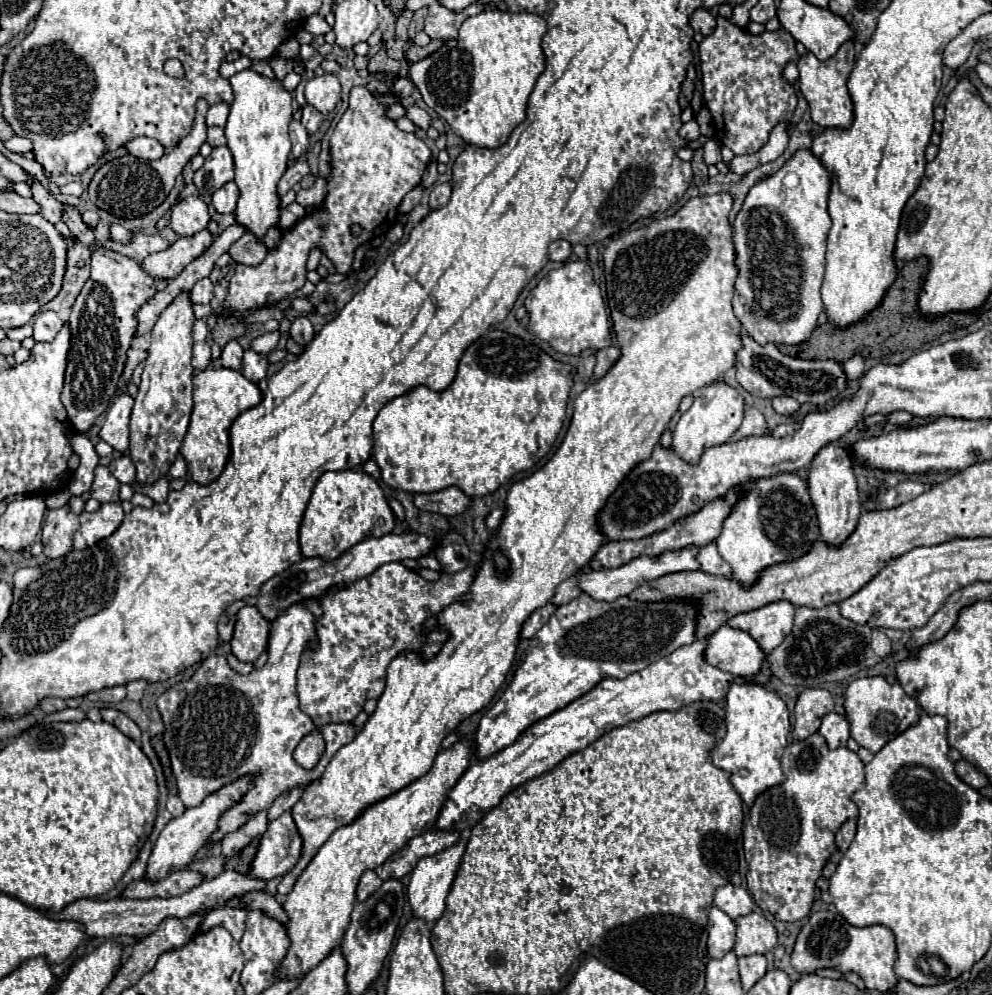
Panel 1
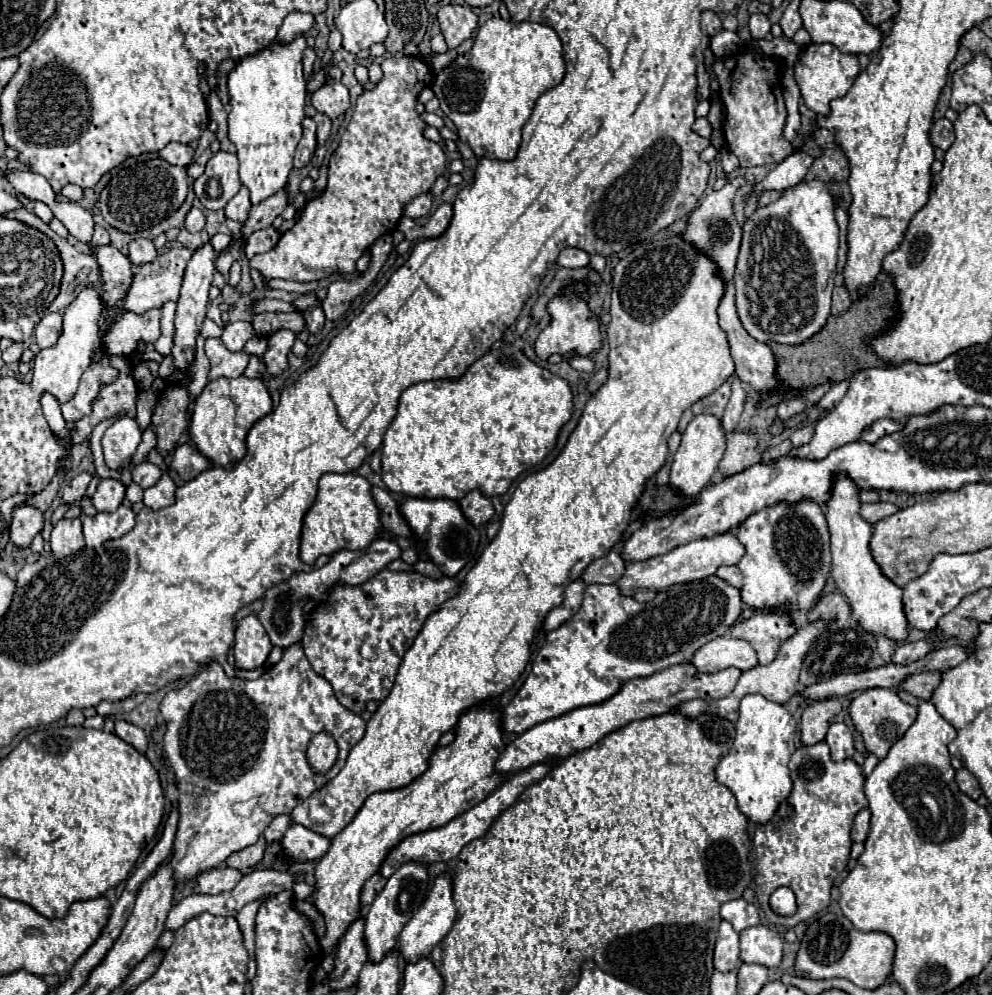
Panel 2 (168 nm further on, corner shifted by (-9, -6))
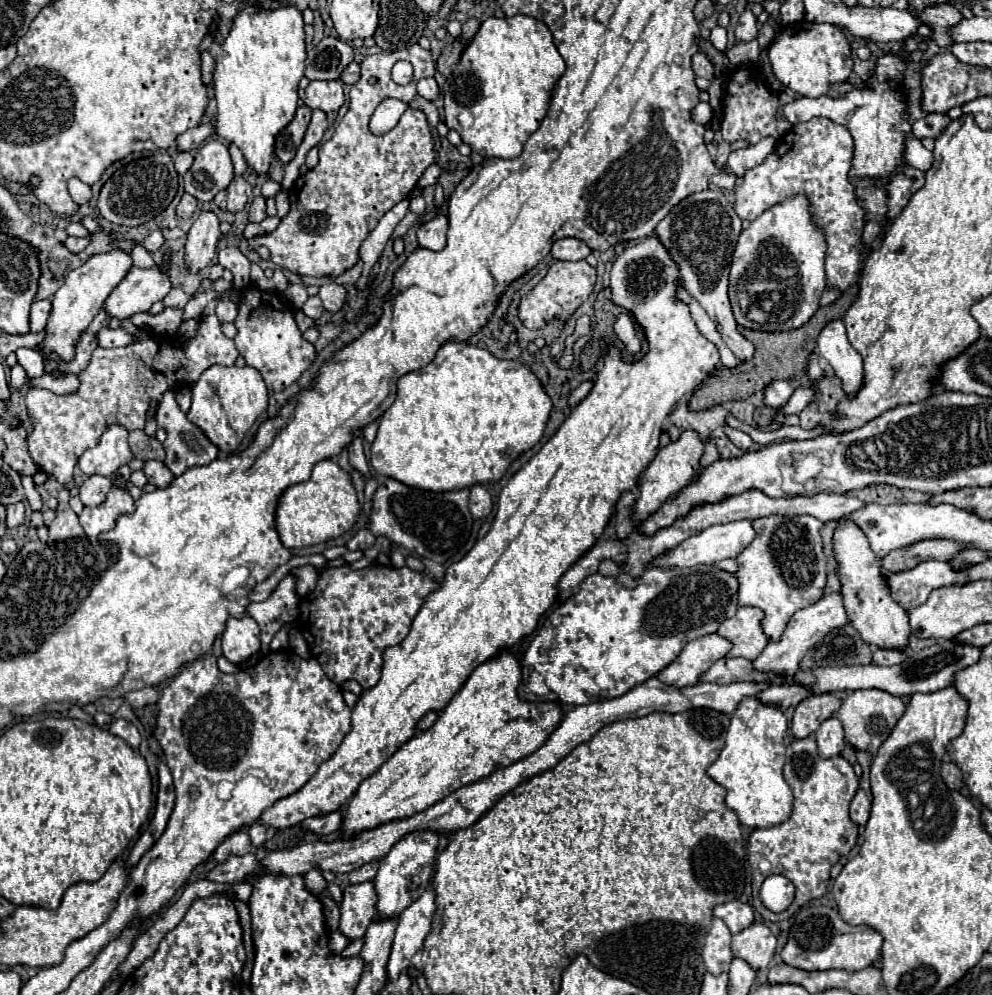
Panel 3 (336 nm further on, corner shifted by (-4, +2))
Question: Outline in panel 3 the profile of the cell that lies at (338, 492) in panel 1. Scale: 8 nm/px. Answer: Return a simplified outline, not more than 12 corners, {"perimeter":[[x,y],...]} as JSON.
{"perimeter":[[324,459],[288,487],[276,527],[288,549],[350,533],[360,503],[350,475]]}

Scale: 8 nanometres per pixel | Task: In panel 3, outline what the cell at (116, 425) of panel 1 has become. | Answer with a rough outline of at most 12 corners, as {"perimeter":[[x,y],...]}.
{"perimeter":[[112,423],[78,465],[86,475],[110,477],[132,451],[128,431]]}

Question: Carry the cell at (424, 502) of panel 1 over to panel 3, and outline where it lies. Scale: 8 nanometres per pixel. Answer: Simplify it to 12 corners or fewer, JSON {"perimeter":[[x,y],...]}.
{"perimeter":[[482,485],[470,489],[470,513],[488,517],[492,497]]}

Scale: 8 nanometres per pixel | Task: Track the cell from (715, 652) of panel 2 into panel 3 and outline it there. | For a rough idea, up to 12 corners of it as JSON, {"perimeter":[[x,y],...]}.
{"perimeter":[[718,633],[690,641],[658,677],[694,685],[732,643]]}

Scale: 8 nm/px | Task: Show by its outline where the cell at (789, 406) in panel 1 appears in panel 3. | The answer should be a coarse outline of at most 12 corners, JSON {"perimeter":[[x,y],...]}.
{"perimeter":[[772,381],[764,389],[764,403],[780,409],[794,393],[788,381]]}

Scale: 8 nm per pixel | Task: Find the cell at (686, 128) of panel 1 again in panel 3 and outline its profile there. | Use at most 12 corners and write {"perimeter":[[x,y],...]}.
{"perimeter":[[698,103],[692,119],[700,125],[712,121],[712,109],[708,103]]}

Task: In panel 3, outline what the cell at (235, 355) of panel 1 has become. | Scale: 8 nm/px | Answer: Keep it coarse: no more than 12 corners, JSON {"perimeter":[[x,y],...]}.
{"perimeter":[[226,295],[216,305],[220,323],[234,323],[238,305]]}

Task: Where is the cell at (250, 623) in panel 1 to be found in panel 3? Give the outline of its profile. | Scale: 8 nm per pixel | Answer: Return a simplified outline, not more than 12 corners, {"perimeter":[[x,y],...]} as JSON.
{"perimeter":[[250,615],[228,617],[222,651],[242,663],[260,651],[260,629]]}

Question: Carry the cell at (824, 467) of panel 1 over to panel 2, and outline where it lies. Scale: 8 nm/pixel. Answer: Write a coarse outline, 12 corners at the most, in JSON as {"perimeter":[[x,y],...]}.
{"perimeter":[[839,475],[827,501],[831,577],[873,635],[907,639],[903,591],[883,575]]}

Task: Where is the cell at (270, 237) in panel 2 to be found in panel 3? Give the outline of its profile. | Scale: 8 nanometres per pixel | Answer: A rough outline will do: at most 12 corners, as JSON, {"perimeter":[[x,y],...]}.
{"perimeter":[[262,195],[252,201],[250,223],[266,219],[266,201]]}

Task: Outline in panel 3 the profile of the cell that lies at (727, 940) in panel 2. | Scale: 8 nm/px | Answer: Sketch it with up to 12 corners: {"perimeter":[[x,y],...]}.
{"perimeter":[[714,917],[706,935],[704,965],[718,975],[734,959],[730,929]]}

